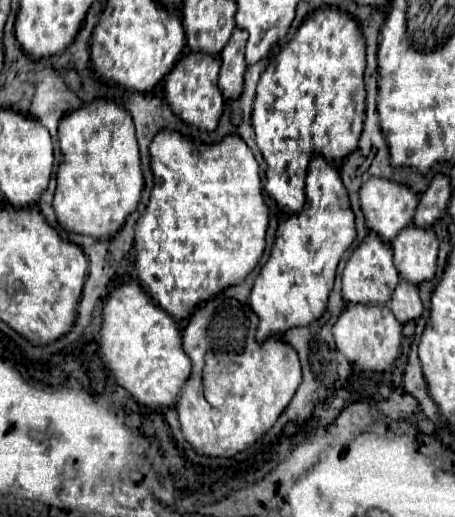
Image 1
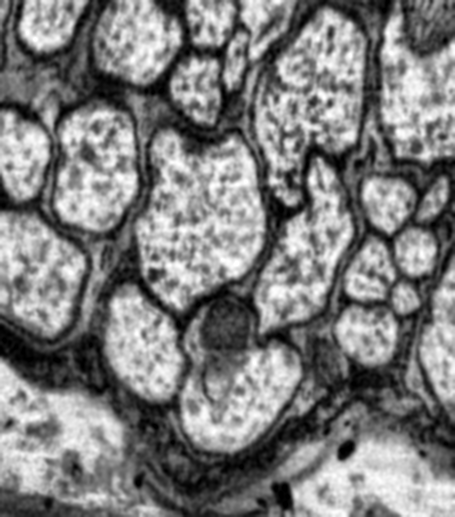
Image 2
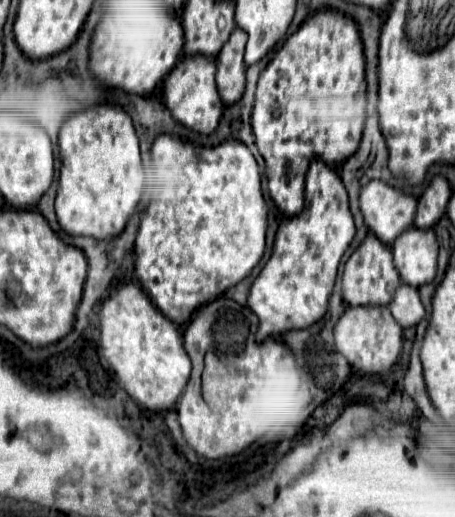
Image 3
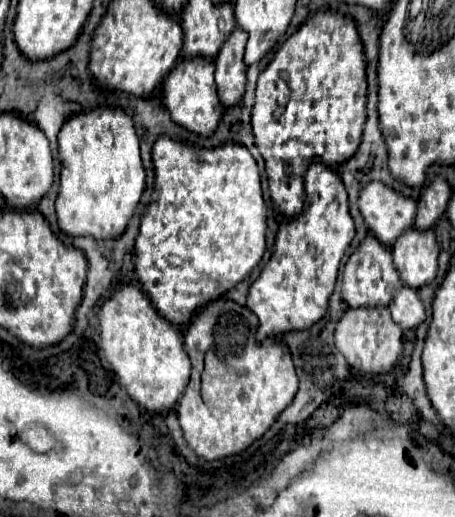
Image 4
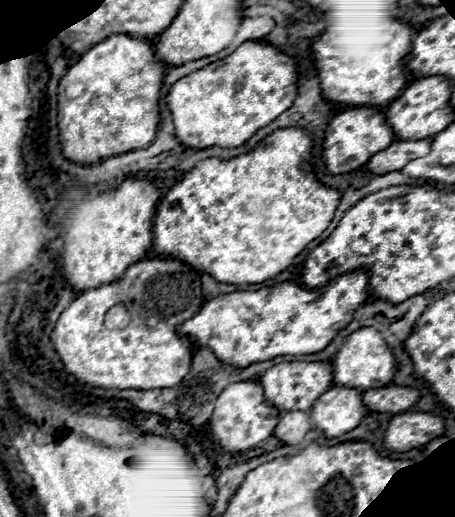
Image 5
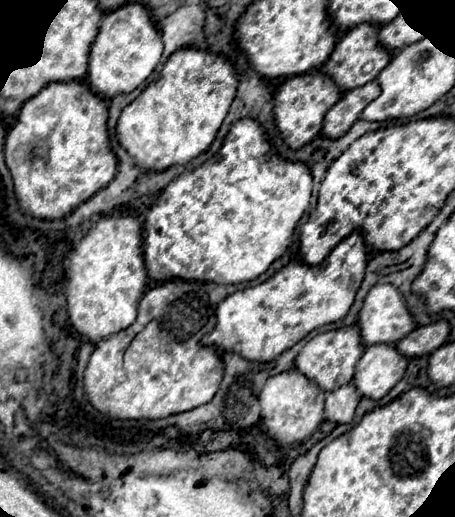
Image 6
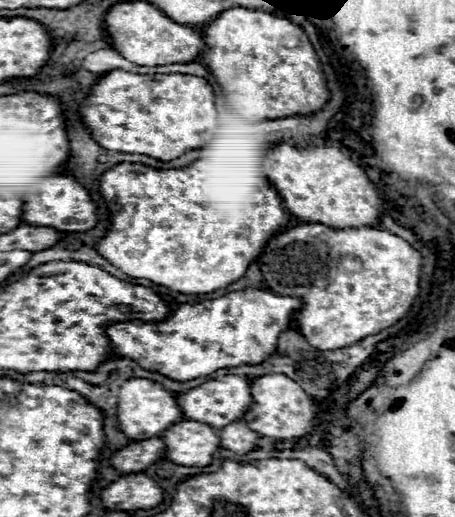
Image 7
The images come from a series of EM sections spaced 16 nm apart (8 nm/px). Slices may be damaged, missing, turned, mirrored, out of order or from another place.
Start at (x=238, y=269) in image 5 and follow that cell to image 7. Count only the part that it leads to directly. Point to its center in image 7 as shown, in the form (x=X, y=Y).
(x=193, y=230)

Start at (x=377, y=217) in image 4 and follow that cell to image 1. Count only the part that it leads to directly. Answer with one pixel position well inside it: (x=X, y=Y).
(x=389, y=207)

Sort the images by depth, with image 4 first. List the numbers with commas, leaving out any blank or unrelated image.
4, 3, 6, 1, 2, 5, 7

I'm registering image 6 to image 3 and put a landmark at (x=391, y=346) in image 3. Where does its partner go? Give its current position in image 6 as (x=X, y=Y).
(x=304, y=428)

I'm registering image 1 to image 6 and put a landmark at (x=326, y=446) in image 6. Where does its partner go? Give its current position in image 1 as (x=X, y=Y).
(x=420, y=347)

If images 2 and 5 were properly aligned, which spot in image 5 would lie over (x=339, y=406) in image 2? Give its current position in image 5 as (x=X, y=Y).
(x=166, y=433)

